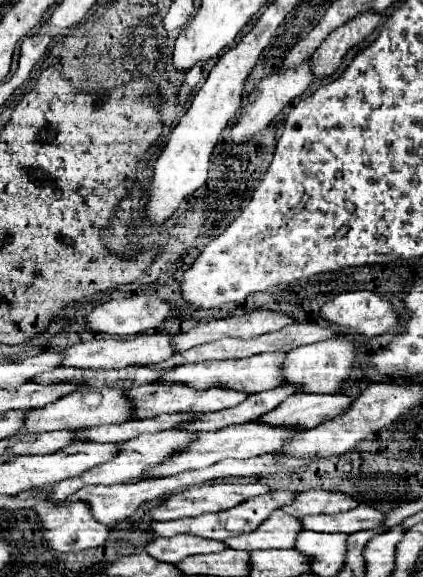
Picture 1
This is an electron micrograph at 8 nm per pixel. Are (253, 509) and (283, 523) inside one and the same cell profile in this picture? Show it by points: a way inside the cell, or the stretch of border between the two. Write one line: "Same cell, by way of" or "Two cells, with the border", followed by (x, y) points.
Two cells, with the border (224, 541), (240, 534), (253, 532), (274, 510), (281, 509)

